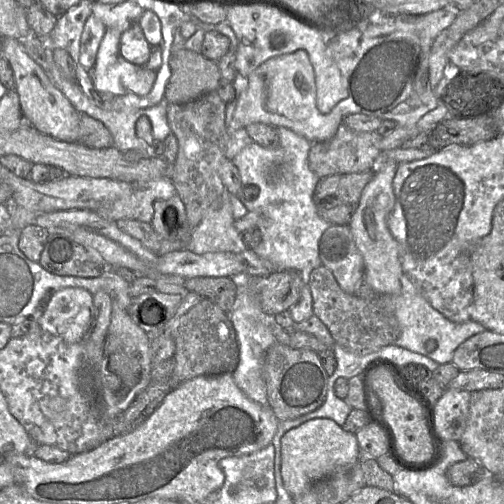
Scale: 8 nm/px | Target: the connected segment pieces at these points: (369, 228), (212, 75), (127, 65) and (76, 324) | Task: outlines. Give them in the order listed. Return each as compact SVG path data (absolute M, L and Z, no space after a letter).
M387 162L374 172L349 223L356 246L364 259L364 281L378 295L398 295L401 291L401 278L404 275L399 244L388 228L388 218L395 205L393 179L397 165L396 162Z
M187 48L175 50L165 99L173 104L188 103L217 90L221 78L218 62Z
M106 28L100 44L95 65L88 70L97 89L115 95L134 93L145 96L153 88L156 71L148 69L143 65L135 64L125 60L120 53L120 40L122 33L116 29Z
M67 287L58 290L44 309L40 329L67 343L80 342L93 318L93 297L83 288Z

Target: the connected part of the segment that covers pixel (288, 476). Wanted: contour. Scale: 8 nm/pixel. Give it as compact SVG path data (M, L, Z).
M328 418L310 420L289 430L281 439L281 474L284 487L293 500L317 481L343 473L359 461L360 449L355 434L343 430L336 422Z

